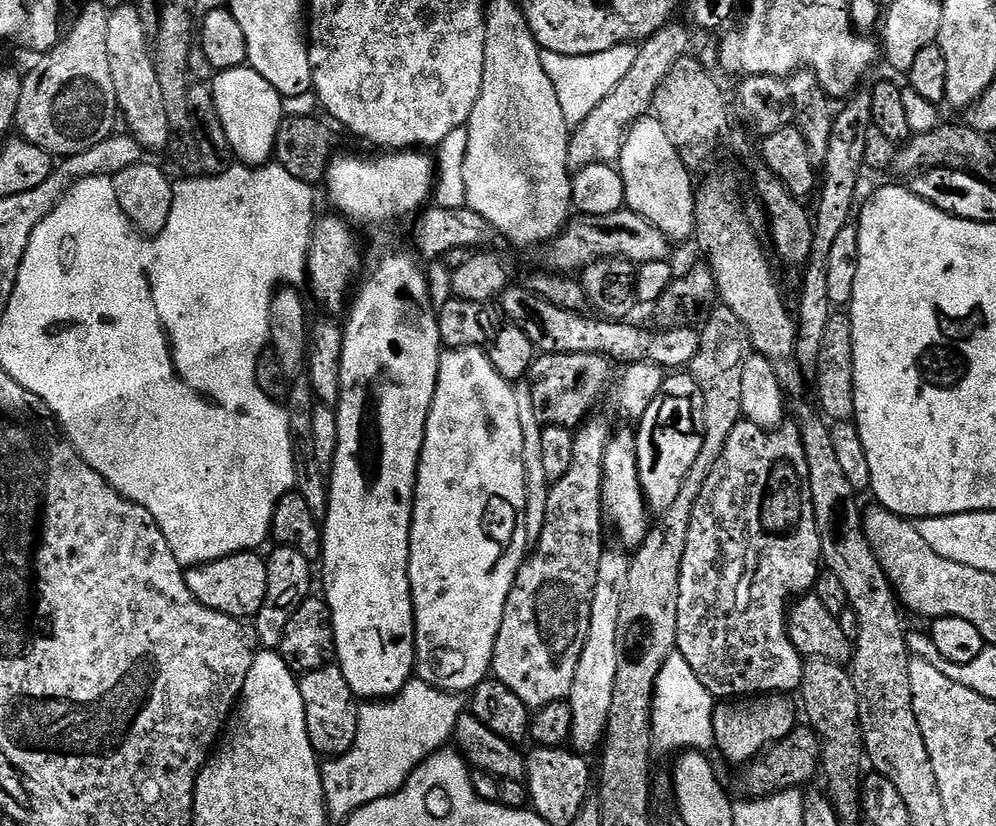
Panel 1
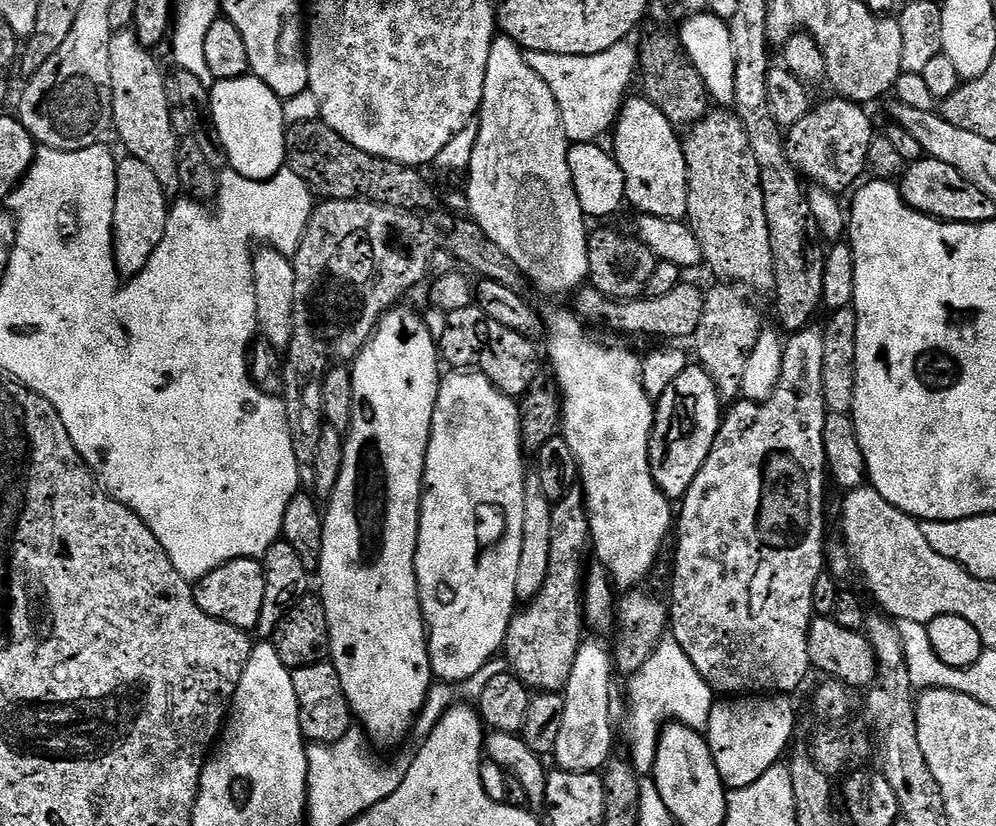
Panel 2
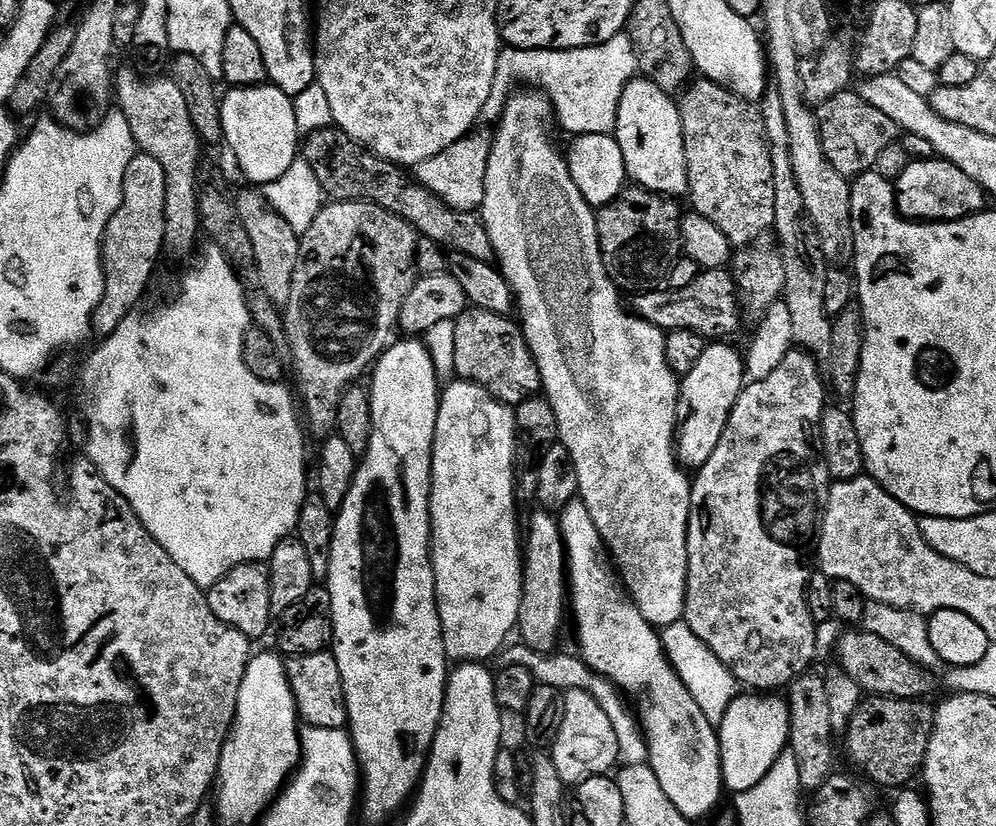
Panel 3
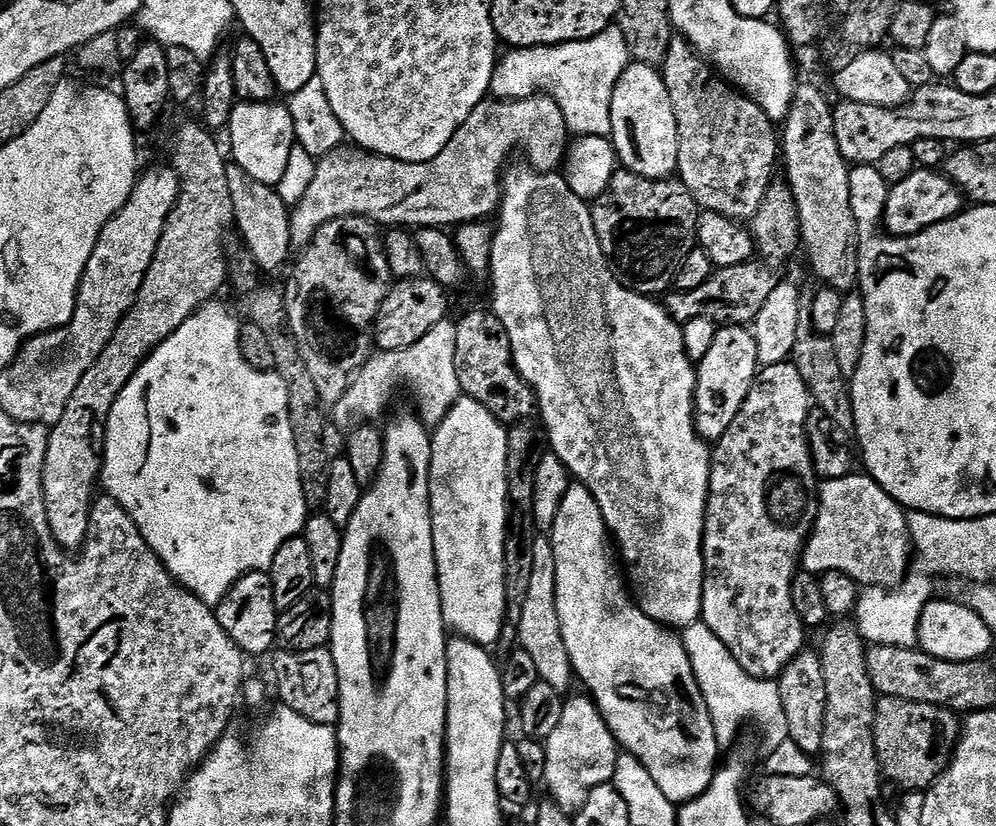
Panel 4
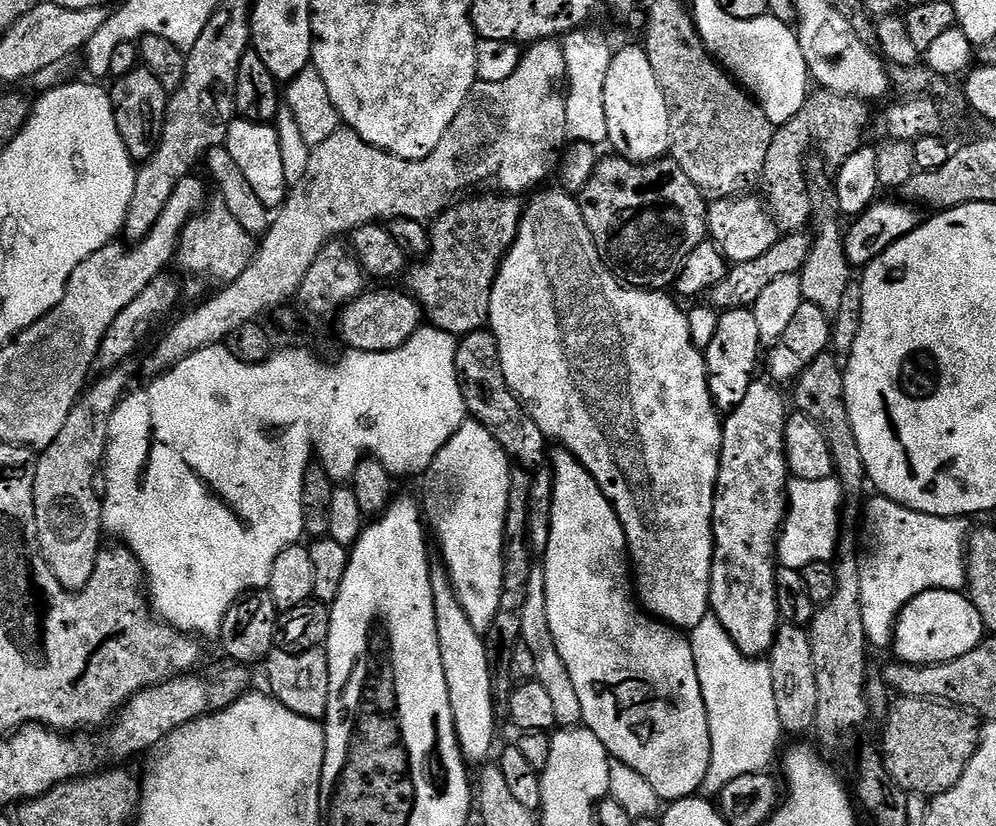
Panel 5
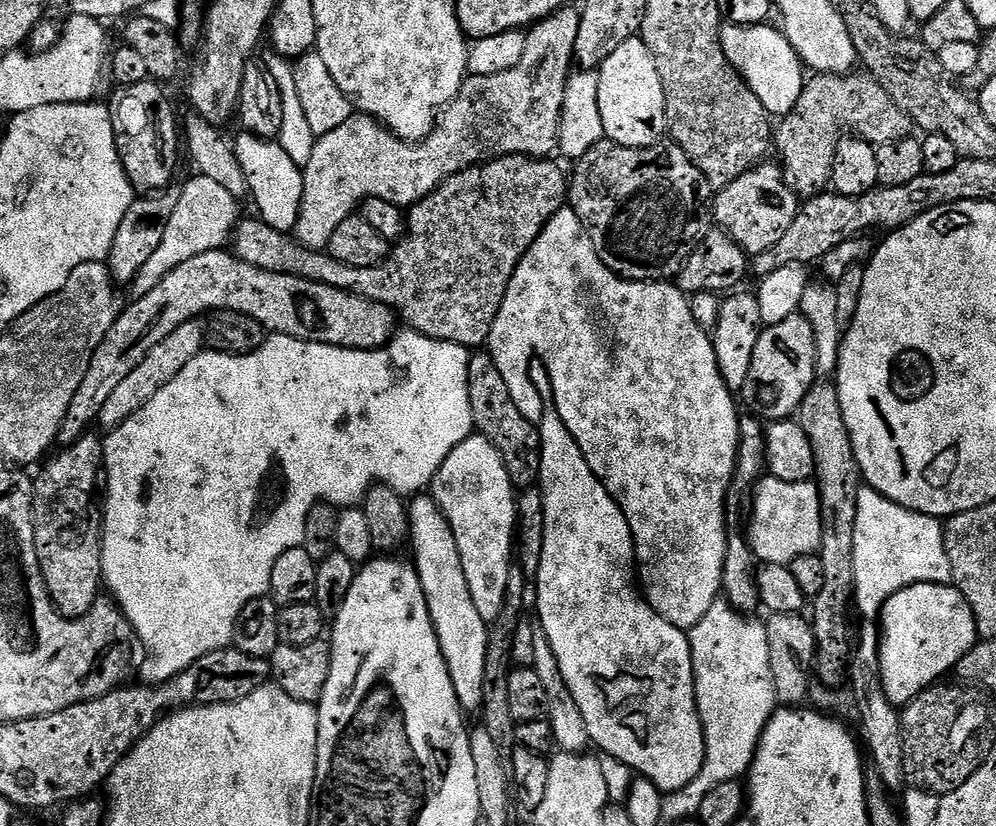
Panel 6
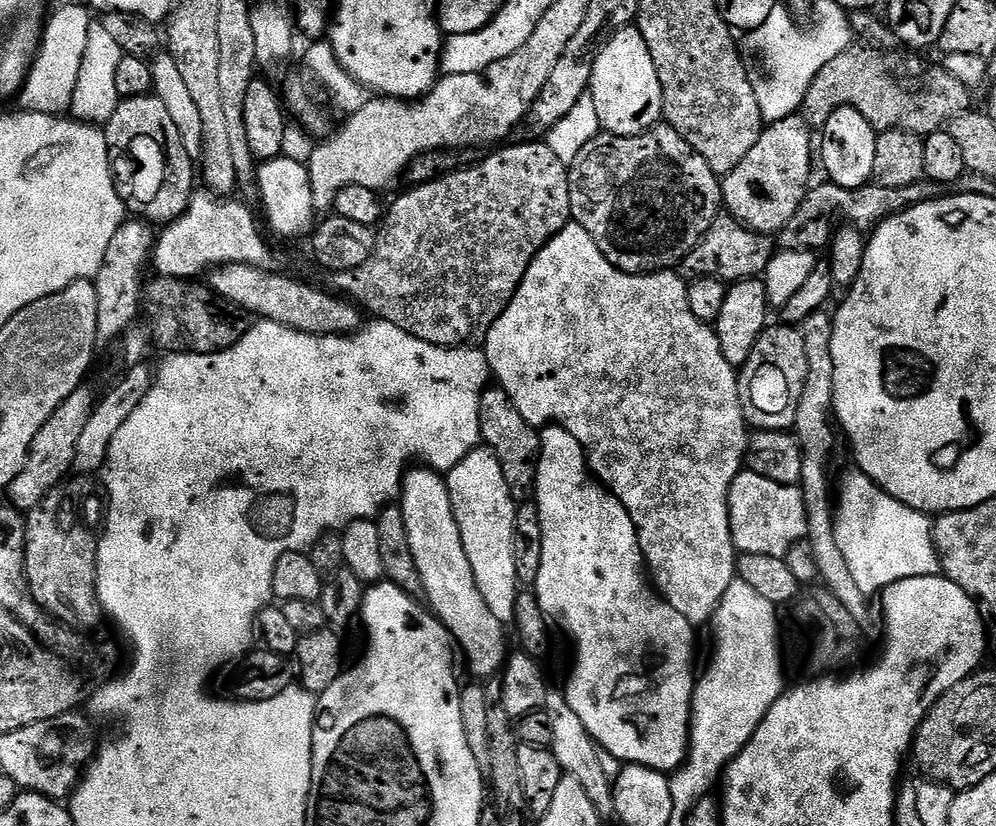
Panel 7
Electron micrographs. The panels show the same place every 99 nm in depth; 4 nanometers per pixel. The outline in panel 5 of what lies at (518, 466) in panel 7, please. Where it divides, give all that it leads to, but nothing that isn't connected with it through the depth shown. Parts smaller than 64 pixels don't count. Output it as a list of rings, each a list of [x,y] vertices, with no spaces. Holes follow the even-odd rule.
[[[491,331],[471,332],[457,343],[456,369],[467,415],[494,434],[509,461],[529,470],[541,467],[549,459],[550,441],[506,382],[506,374],[502,374],[498,342]]]

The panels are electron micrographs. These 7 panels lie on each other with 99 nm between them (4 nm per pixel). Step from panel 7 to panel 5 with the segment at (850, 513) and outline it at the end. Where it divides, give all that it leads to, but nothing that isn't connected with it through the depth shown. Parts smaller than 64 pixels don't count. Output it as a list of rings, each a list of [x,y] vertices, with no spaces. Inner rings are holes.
[[[873,495],[868,504],[868,524],[872,527],[872,540],[876,545],[863,561],[862,574],[862,626],[866,626],[866,638],[873,649],[891,649],[896,634],[896,620],[900,611],[918,594],[930,590],[959,592],[968,582],[966,545],[970,535],[965,521],[950,516],[931,516],[904,508],[887,496]]]

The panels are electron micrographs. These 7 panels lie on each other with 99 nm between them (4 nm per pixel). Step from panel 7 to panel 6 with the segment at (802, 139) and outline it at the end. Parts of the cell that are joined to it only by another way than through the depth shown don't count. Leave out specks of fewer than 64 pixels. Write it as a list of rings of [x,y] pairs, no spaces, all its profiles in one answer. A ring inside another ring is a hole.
[[[764,160],[717,191],[713,199],[713,219],[742,246],[744,252],[753,256],[778,244],[790,230],[799,205],[800,198],[784,179],[783,169],[777,163],[774,165],[770,160]]]

